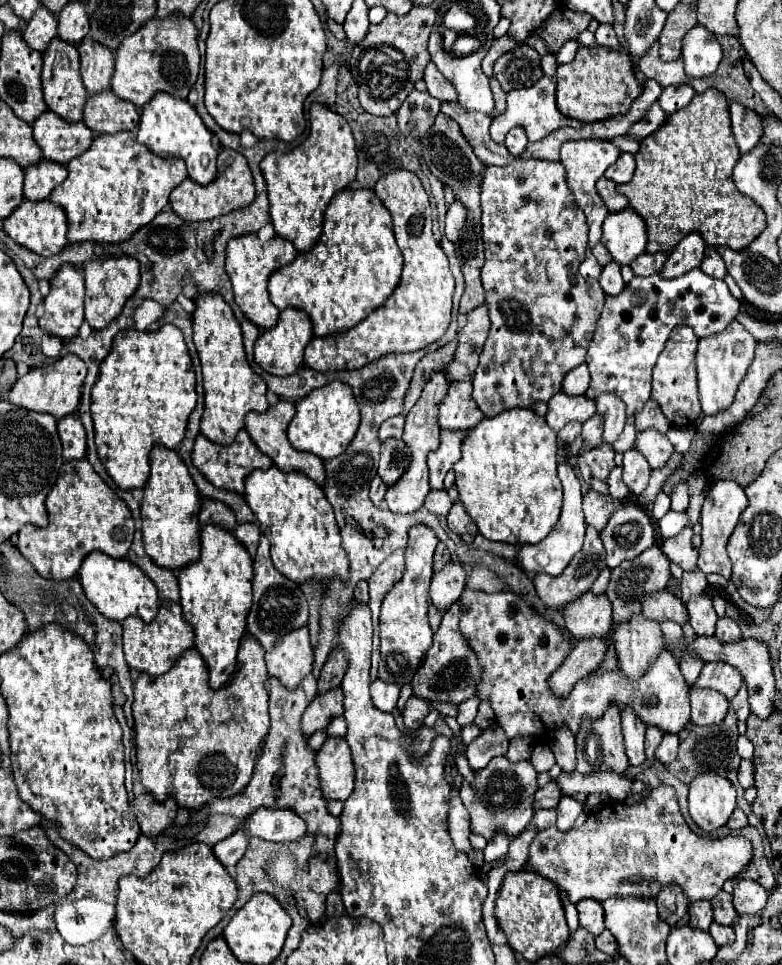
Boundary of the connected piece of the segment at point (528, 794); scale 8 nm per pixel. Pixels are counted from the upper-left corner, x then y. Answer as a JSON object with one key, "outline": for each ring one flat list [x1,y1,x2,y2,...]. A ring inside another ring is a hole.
{"outline":[[494,757,488,763,488,767,480,769,480,771,474,771,474,783,468,783,466,779,462,779,460,799,462,799,464,807,470,813,472,831,474,833,480,833,490,843,498,831,502,831,510,839,514,839,514,837,518,837,530,825,530,821,534,817,534,793,536,791,538,791,538,785,536,785,536,769,532,767,530,761,512,763,506,757],[500,775,506,775,506,779,512,779,512,785,506,787,506,799,504,799,502,805,490,805,490,803,484,801,484,797,486,797,488,789,492,787,492,779,494,777,500,777]]}

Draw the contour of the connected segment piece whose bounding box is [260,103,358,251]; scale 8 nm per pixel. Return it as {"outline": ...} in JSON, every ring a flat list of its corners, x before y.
{"outline":[[316,103,314,125,310,127,308,139,290,153,270,151,260,163,268,187,270,219,276,235,292,241,298,251,312,249,322,233,324,211,330,199,354,179,356,163,356,145,348,121,328,105]]}

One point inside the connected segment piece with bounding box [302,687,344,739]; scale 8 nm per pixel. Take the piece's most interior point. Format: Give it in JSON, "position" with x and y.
{"position":[322,710]}

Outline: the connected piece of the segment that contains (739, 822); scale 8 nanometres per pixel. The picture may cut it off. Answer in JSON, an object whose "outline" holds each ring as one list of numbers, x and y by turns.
{"outline":[[734,809,734,813,732,813,732,817,730,817,730,821,726,823,730,829,742,829,742,827,746,827,748,825,748,817,744,815,744,811,742,809]]}

